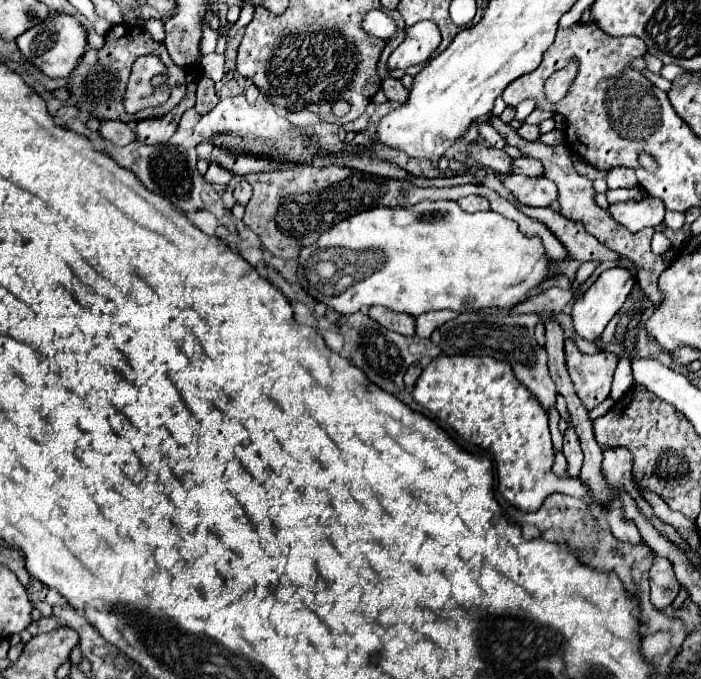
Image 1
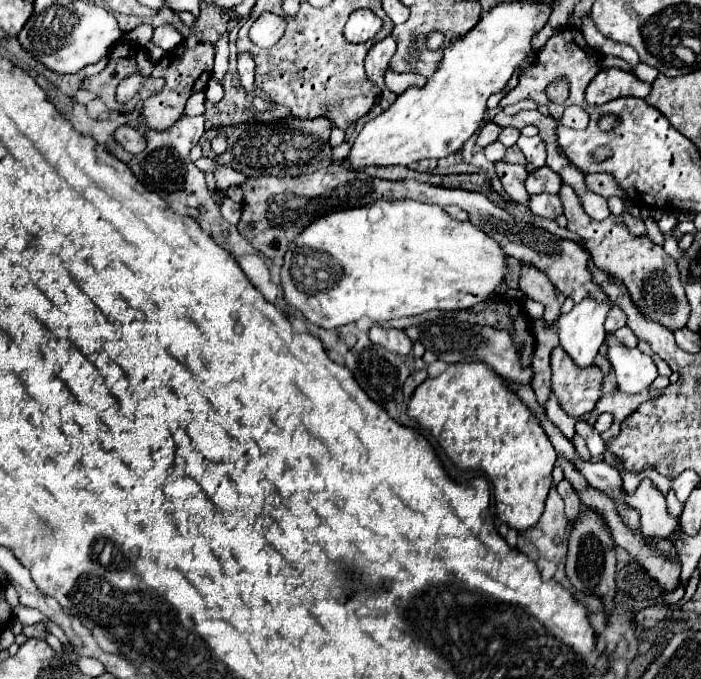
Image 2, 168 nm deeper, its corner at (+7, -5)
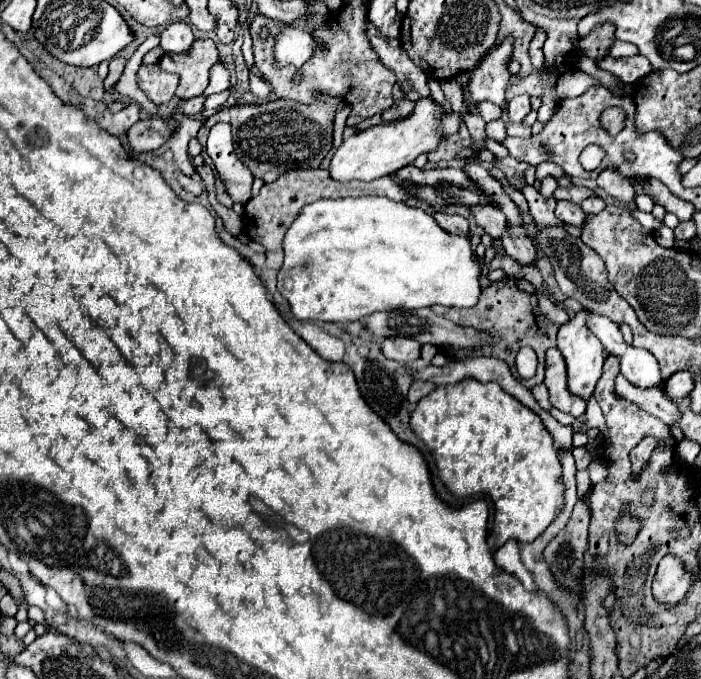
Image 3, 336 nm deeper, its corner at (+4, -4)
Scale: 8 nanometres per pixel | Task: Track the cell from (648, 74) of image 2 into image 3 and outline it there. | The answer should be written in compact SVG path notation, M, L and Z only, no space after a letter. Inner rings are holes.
M606 56L596 62L598 68L604 68L606 72L612 72L612 76L620 78L624 84L634 84L636 80L644 78L644 74L652 72L650 62L644 56L632 56L632 58L612 58Z

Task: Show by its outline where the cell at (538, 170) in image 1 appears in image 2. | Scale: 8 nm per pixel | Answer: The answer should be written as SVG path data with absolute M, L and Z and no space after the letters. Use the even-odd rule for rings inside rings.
M547 165L535 169L533 173L529 173L529 177L525 179L525 187L529 193L559 193L561 189L561 177L557 177L557 173L553 173Z

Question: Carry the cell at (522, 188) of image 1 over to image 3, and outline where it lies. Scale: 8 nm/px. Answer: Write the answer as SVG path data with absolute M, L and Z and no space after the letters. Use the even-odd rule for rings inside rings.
M560 200L556 204L556 216L566 222L566 224L572 224L572 226L578 226L582 228L584 226L584 220L586 220L586 214L582 212L582 208L574 202L566 202L566 200Z

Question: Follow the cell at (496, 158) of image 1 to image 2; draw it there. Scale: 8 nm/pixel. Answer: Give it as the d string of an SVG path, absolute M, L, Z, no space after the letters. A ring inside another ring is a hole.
M499 161L495 163L495 171L503 183L503 189L509 193L509 197L515 201L515 203L523 203L527 205L527 199L529 199L529 193L525 191L525 177L527 177L527 171L523 165L513 165L513 163L505 163L505 161Z

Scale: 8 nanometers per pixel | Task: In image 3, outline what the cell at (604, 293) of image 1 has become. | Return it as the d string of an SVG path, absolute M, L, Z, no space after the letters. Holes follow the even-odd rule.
M578 312L570 322L566 322L564 326L560 326L558 330L558 350L562 352L564 360L566 360L566 374L568 374L568 390L582 398L582 400L590 400L590 396L596 390L596 384L602 376L602 366L604 366L604 346L600 344L600 340L596 340L596 336L592 336L592 332L588 332L586 328L586 312Z

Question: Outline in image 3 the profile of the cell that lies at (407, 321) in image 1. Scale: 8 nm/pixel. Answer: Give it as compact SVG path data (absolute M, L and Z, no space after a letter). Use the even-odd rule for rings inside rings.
M388 338L384 340L382 352L390 360L396 360L400 364L412 364L420 358L420 342L412 338Z

